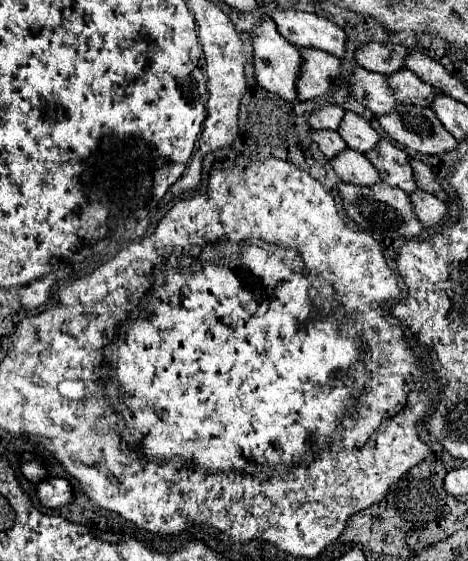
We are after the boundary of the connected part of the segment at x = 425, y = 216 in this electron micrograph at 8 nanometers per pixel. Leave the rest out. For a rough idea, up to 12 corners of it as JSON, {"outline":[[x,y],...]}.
{"outline":[[429,192],[409,194],[413,212],[423,226],[435,226],[447,216],[443,200]]}

